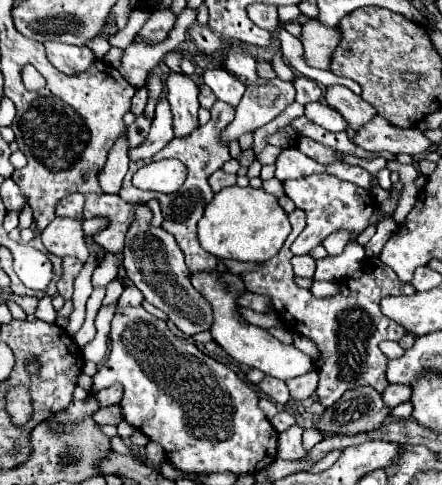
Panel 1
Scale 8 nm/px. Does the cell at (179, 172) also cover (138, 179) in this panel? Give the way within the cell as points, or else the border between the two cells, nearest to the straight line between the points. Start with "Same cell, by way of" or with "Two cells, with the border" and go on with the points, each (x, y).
Same cell, by way of (159, 175)

